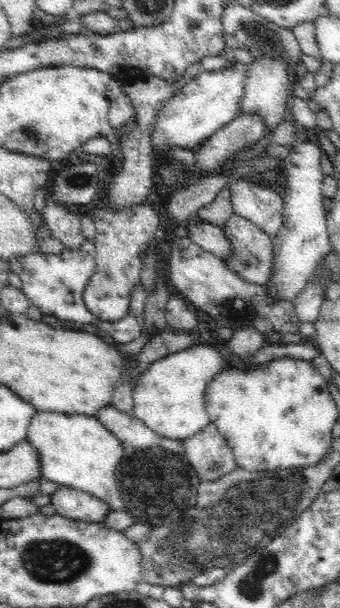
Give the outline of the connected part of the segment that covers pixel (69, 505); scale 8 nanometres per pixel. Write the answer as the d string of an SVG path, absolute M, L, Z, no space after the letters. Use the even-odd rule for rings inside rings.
M58 485L50 498L50 505L54 509L54 514L67 516L71 519L102 523L102 520L110 512L110 507L104 500L70 487Z

